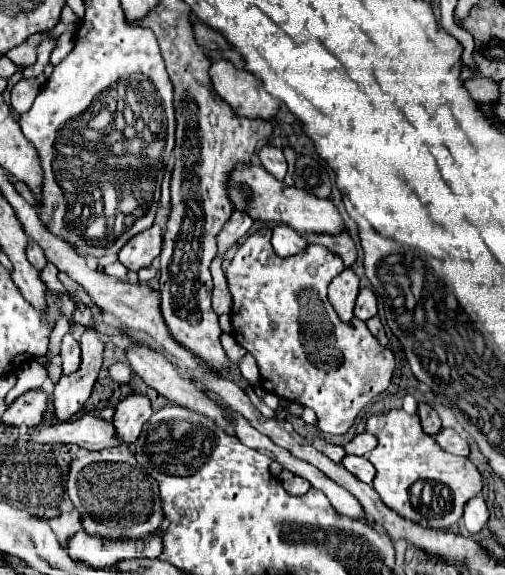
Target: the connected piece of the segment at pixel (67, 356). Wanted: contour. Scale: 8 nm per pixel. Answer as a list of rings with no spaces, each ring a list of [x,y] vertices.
[[[66,334],[62,338],[60,358],[62,358],[62,372],[64,374],[72,374],[80,368],[80,342],[74,340],[72,334]]]

